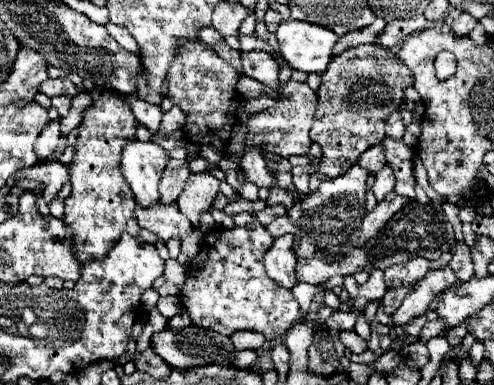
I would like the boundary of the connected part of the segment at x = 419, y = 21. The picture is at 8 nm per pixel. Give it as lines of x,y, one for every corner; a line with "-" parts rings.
410,18
410,20
392,20
388,22
386,30
382,32
382,36
378,38
378,44
384,48
392,48
392,46
400,46
404,42
406,36
410,36
412,32
424,28
426,22
424,18

